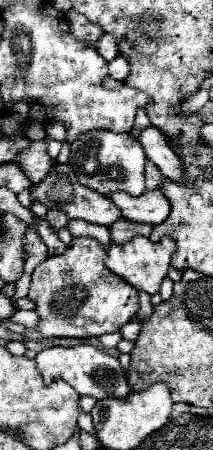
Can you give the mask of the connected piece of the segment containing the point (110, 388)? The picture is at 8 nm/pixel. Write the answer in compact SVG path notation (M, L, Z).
M78 345L78 347L68 347L68 349L66 347L44 349L36 355L36 365L40 373L44 375L44 383L62 379L68 385L72 385L76 393L80 395L90 395L94 399L106 399L106 397L126 399L130 395L130 385L118 359L92 345Z

